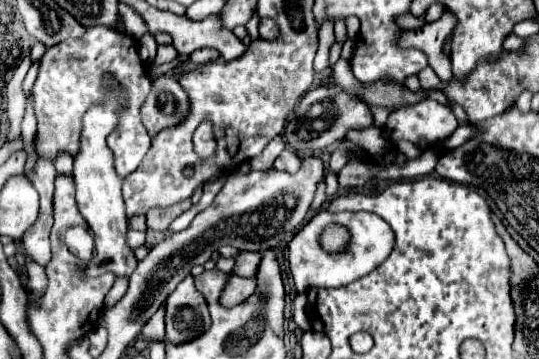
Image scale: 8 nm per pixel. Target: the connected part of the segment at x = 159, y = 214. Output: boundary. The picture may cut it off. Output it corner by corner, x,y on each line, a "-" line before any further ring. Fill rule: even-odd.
188,198
188,200
182,200
182,202
174,204
174,206
168,206
168,208
160,208
160,206
150,208
148,214
146,214
146,226
148,226
150,230
164,232
164,230
170,226
170,222
172,222
174,218
178,218
178,216
180,216
184,210
188,210
190,206
192,206
192,200

